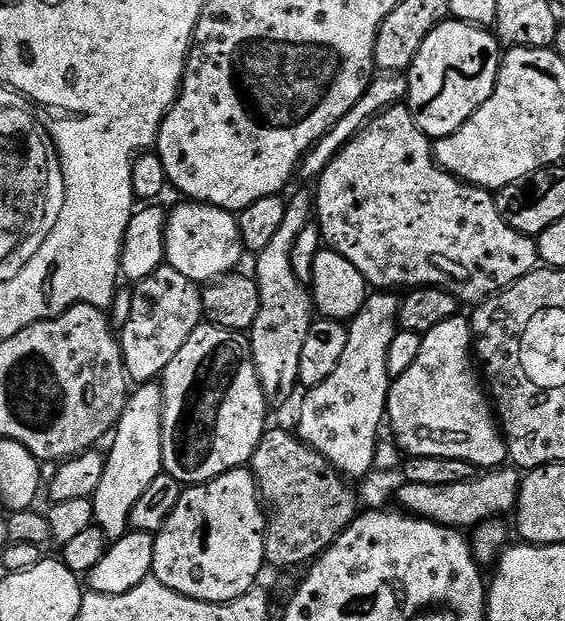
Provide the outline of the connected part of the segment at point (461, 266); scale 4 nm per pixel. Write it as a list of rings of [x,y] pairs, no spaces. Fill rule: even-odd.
[[[399,103],[391,109],[386,109],[379,117],[374,117],[367,125],[363,125],[361,133],[354,137],[341,152],[330,161],[322,176],[317,178],[316,186],[316,225],[320,230],[320,237],[329,248],[335,249],[360,275],[364,275],[367,286],[374,291],[413,291],[423,287],[431,289],[442,289],[445,293],[457,297],[459,302],[470,304],[470,307],[477,307],[490,297],[511,289],[520,279],[527,277],[529,273],[539,268],[538,242],[533,237],[525,237],[520,231],[508,227],[504,223],[504,215],[500,215],[498,202],[495,194],[489,189],[479,189],[476,185],[467,185],[459,181],[453,173],[447,173],[441,168],[438,160],[434,157],[432,139],[414,121],[409,108]]]

